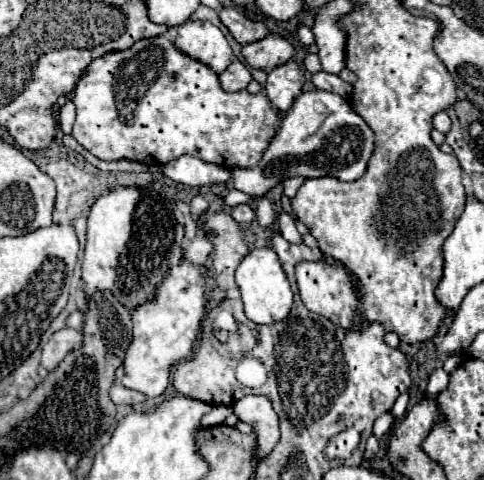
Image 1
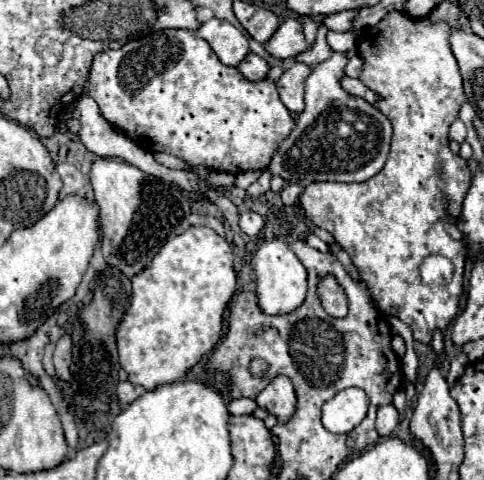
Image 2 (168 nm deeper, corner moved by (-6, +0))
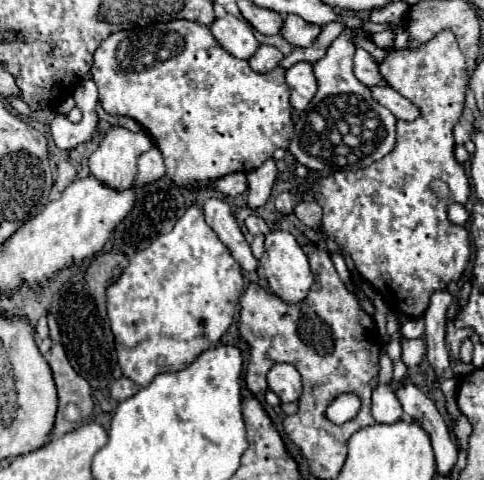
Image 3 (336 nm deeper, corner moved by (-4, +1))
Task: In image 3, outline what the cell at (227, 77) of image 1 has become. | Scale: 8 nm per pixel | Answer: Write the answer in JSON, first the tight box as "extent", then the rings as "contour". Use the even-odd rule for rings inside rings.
{"extent":[248,46,284,72],"contour":[[[260,46],[258,52],[248,62],[250,62],[250,68],[254,72],[270,72],[270,70],[274,70],[280,64],[282,58],[284,58],[284,54],[278,48],[274,48],[274,46]]]}

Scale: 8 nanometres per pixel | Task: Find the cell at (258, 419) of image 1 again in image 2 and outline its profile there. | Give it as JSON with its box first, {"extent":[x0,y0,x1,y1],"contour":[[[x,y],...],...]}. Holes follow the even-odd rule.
{"extent":[254,377,296,423],"contour":[[[288,377],[272,379],[268,383],[268,387],[258,393],[258,397],[254,401],[258,407],[262,407],[270,415],[274,415],[280,423],[288,421],[296,409],[296,395],[294,395],[294,387]]]}

